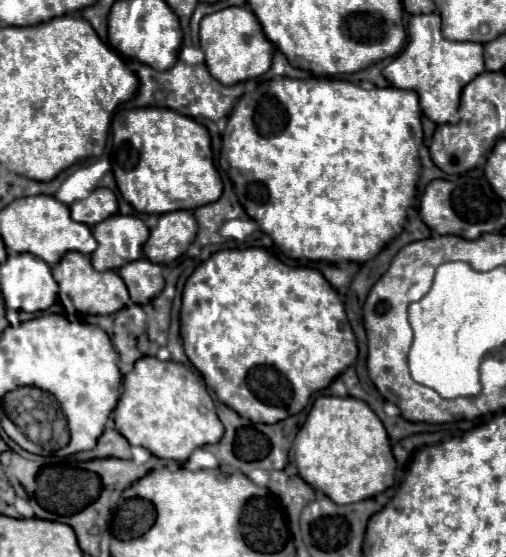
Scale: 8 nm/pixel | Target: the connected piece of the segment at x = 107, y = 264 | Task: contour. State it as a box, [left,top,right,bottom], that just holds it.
[92,214,148,270]

